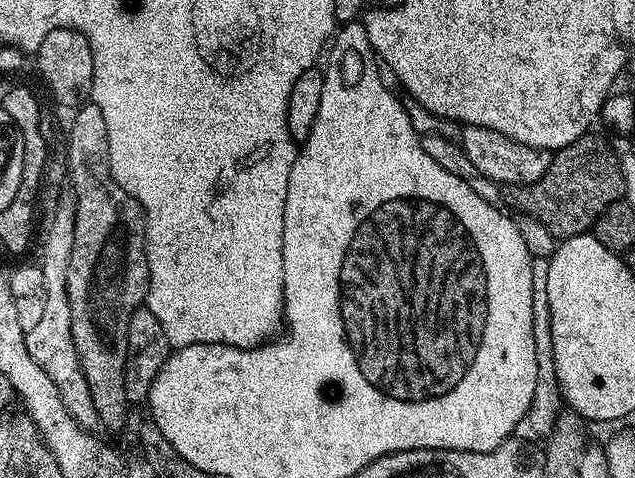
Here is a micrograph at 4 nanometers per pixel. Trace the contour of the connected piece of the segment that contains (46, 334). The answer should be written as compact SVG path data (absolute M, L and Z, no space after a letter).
M67 198L58 204L50 225L46 228L46 241L42 244L42 260L40 267L44 274L44 314L37 320L36 326L26 332L28 354L56 382L56 386L71 414L79 424L89 425L89 420L95 419L94 403L88 382L82 373L78 355L74 349L72 338L72 314L66 289L68 274L68 258L72 258L72 242L74 241L74 200Z

